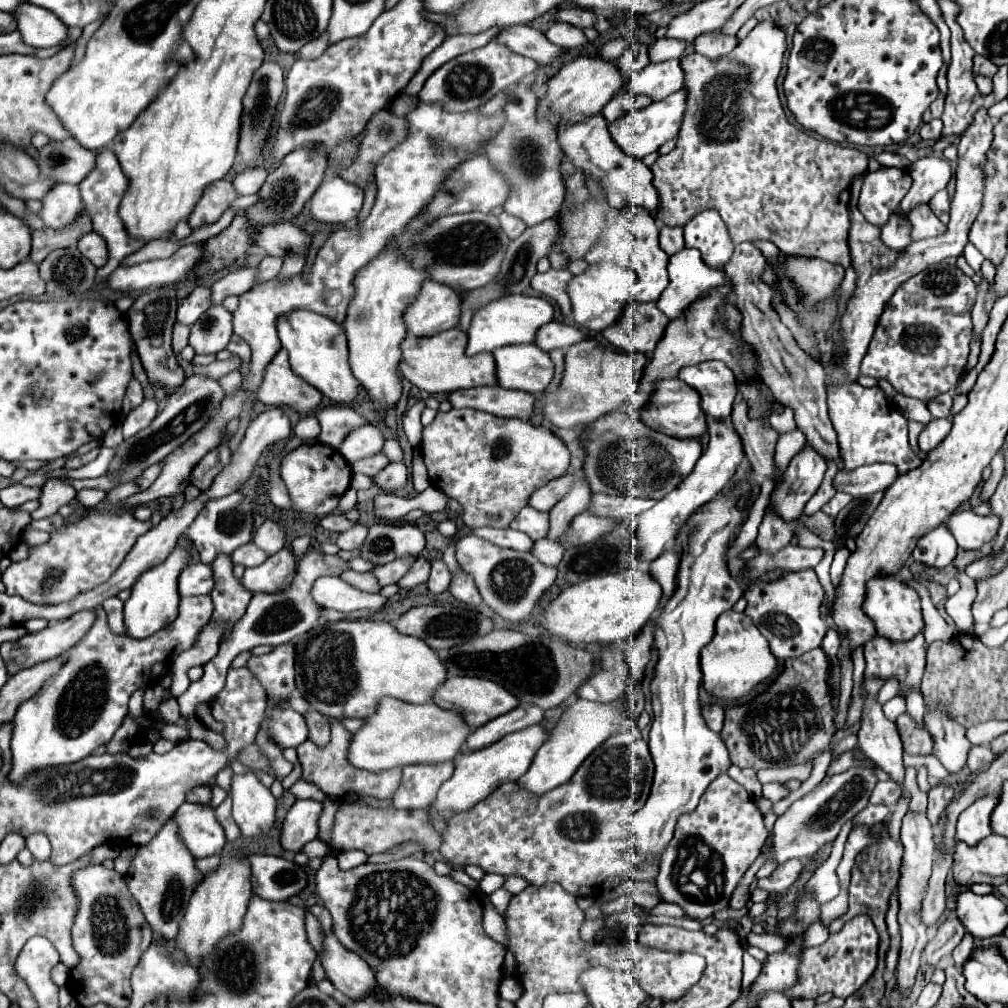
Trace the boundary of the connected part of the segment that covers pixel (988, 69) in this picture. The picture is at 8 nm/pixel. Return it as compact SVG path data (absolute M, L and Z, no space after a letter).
M976 54L976 56L974 56L974 72L976 72L976 74L994 76L994 74L998 72L998 66L996 66L992 60L988 60L986 56L982 56L982 54Z

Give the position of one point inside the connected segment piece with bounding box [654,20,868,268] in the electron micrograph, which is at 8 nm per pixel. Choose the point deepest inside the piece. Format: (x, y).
(736, 152)

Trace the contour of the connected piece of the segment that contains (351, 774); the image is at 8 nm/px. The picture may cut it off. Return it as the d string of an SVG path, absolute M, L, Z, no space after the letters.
M334 720L332 722L332 738L326 746L318 748L314 742L306 740L302 742L296 752L298 752L298 760L302 764L302 778L316 784L324 794L328 796L338 796L342 798L344 794L350 794L350 792L356 792L358 796L372 796L372 798L378 798L378 800L388 800L392 798L392 794L396 792L398 784L400 784L400 776L402 776L402 770L400 768L394 768L394 770L386 770L386 772L362 772L358 768L354 768L350 762L348 762L348 748L350 748L350 740L352 740L352 734L342 726L340 720Z

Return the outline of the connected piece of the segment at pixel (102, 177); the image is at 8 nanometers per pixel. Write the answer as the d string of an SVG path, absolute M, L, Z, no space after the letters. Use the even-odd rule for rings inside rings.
M104 148L102 152L96 154L96 166L94 170L80 182L80 194L82 194L82 202L86 204L86 210L90 212L90 218L92 218L92 224L94 224L94 232L102 234L102 238L108 242L108 252L110 252L110 258L108 258L108 264L104 268L98 270L98 276L96 276L96 284L98 282L104 282L118 266L120 262L138 252L146 240L138 240L134 236L130 236L124 228L124 222L122 218L118 216L118 206L120 206L120 200L124 198L124 192L128 190L128 184L130 180L126 178L126 174L122 172L114 152L110 148Z

